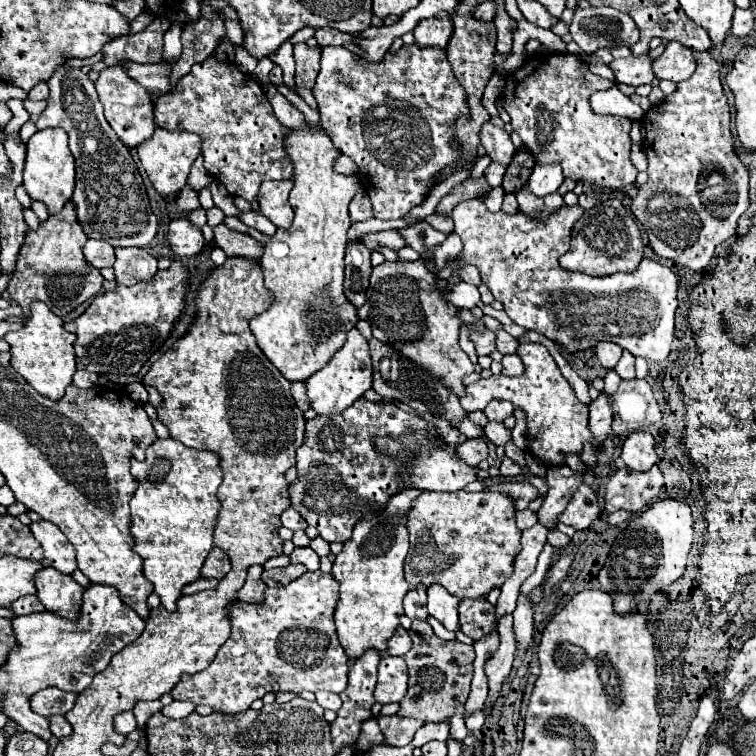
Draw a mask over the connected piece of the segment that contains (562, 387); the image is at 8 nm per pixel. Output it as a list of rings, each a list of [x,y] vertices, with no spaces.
[[[523,343],[517,349],[517,355],[523,359],[525,373],[519,377],[503,377],[491,375],[489,379],[479,379],[473,385],[465,387],[465,395],[461,397],[461,405],[465,411],[485,409],[491,399],[507,399],[515,407],[521,407],[527,413],[527,449],[541,459],[543,463],[563,465],[565,455],[579,455],[583,443],[591,439],[589,431],[589,407],[581,403],[567,383],[567,379],[557,369],[553,357],[541,343]]]

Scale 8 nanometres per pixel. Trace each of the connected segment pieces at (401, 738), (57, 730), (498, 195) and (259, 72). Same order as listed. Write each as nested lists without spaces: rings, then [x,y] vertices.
[[[377,715],[377,723],[383,731],[383,745],[389,747],[405,747],[411,743],[415,731],[423,725],[423,721],[399,717],[399,715]]]
[[[53,715],[51,719],[49,719],[49,723],[51,723],[51,733],[55,735],[55,737],[59,737],[59,739],[63,739],[63,737],[67,737],[69,733],[71,733],[71,725],[67,723],[67,719],[63,717],[63,715]]]
[[[495,187],[495,189],[491,189],[491,191],[489,191],[489,197],[487,197],[487,201],[485,201],[487,209],[489,209],[489,211],[501,211],[503,195],[505,195],[505,191],[503,191],[501,187]]]
[[[263,57],[263,59],[257,63],[253,75],[255,75],[255,79],[257,79],[261,85],[269,85],[269,73],[271,73],[273,65],[275,65],[275,63],[273,63],[269,57]]]

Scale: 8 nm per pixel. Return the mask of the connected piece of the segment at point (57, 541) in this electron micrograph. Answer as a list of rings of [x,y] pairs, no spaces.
[[[39,521],[31,525],[31,533],[41,543],[47,565],[51,565],[63,575],[73,575],[73,571],[77,569],[75,549],[67,541],[67,537],[57,529],[57,525],[51,525],[49,521]]]

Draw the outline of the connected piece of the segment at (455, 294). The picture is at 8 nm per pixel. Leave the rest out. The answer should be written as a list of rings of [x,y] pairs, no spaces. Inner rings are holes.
[[[455,283],[451,287],[451,291],[447,291],[447,301],[457,305],[457,307],[465,307],[465,309],[473,309],[479,301],[479,291],[475,285],[469,285],[469,283]]]

